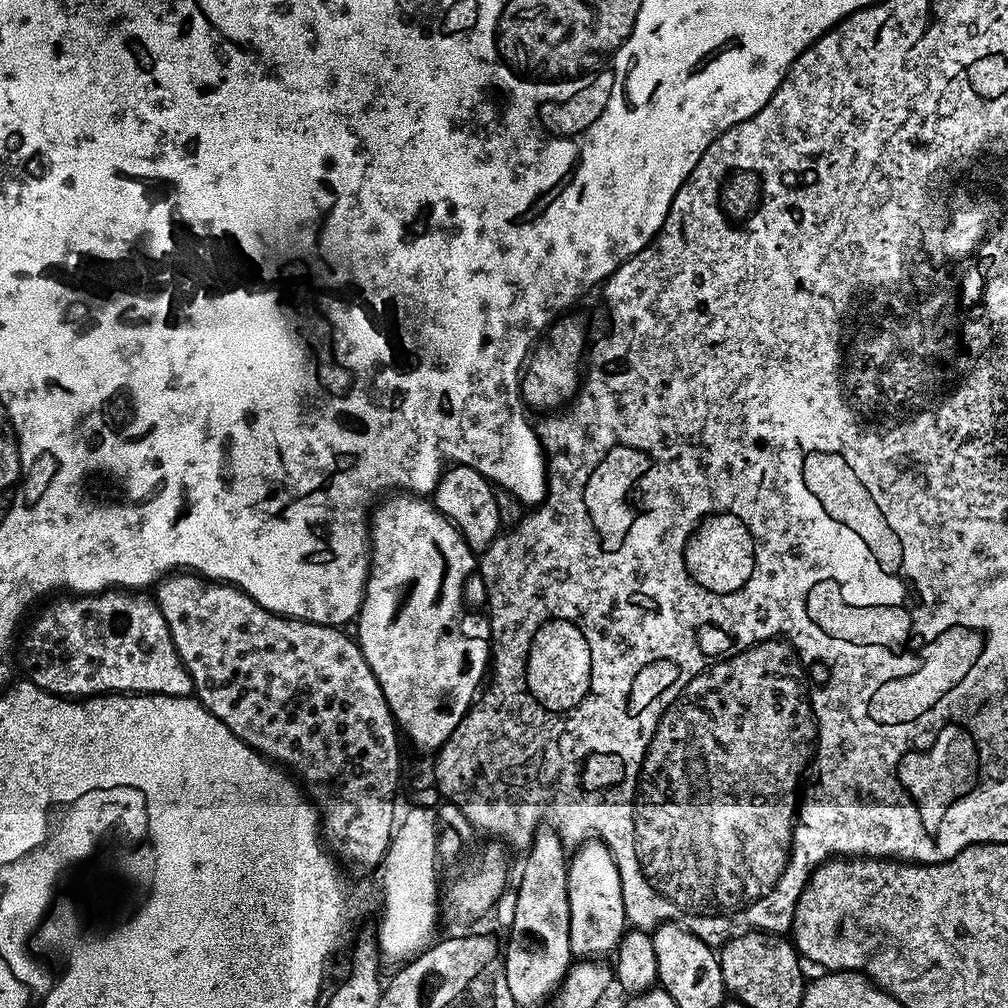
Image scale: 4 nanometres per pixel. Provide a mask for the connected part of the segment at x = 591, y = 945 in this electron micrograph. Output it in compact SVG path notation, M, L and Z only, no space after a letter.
M589 838L571 853L568 860L568 897L573 957L604 958L607 952L608 955L615 953L626 931L626 899L618 866L608 847L600 840Z

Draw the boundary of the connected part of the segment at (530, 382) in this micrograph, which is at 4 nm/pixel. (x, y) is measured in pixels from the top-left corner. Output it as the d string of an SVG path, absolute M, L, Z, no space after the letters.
M564 314L552 321L533 347L520 377L520 396L525 405L544 410L560 410L575 397L582 379L582 365L586 360L586 349L590 335L584 324L573 314Z

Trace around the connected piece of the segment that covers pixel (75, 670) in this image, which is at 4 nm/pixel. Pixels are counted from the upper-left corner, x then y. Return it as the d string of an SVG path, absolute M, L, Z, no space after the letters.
M109 590L95 594L68 594L53 599L56 600L53 604L46 605L36 617L31 617L28 636L19 637L20 668L24 671L21 673L42 690L69 698L101 694L192 696L192 679L180 661L174 638L170 638L170 626L166 626L166 618L162 618L162 610L155 599L144 595L148 594L136 590Z

